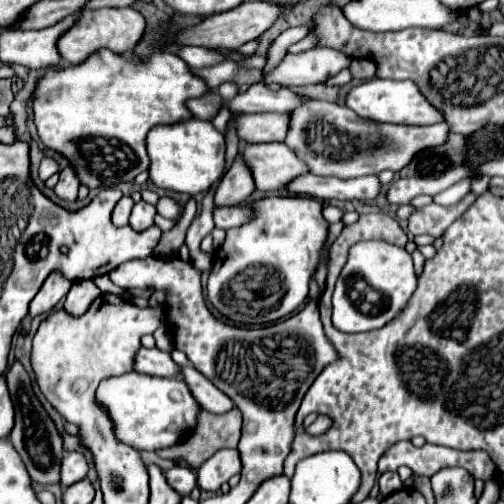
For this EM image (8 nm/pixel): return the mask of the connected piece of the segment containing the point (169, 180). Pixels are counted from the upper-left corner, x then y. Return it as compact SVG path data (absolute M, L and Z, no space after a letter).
M191 119L183 125L159 125L147 135L147 153L151 159L149 175L157 187L167 191L197 195L211 189L225 177L225 139L211 121Z

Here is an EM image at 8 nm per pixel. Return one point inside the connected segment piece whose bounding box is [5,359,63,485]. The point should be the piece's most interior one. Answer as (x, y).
(34, 436)

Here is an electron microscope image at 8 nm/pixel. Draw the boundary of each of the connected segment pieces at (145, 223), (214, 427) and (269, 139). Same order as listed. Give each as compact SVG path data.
M139 201L135 203L133 211L131 211L131 217L129 217L129 225L135 229L135 231L143 231L147 227L153 225L153 219L157 215L157 209L155 205L147 203L147 201Z
M231 409L229 413L223 413L223 415L201 411L197 427L179 445L157 451L157 455L163 459L181 461L187 467L197 469L203 461L207 461L219 449L237 447L241 437L241 423L243 419L239 409Z
M283 113L241 115L237 117L237 133L247 143L281 143L289 133L289 123L289 115Z

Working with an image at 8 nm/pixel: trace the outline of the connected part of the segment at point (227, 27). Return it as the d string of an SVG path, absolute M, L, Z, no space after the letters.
M247 1L237 9L231 9L227 13L219 13L219 15L211 15L203 23L199 23L191 29L183 29L177 39L183 45L203 45L203 47L215 47L215 49L237 49L243 43L257 39L265 29L269 29L273 25L273 21L281 13L283 13L283 7L279 7L279 5L271 5L271 3L263 3L263 1Z

